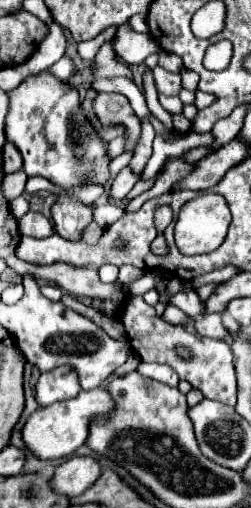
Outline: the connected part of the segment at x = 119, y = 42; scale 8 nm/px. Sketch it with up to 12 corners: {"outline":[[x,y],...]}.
{"outline":[[118,27],[114,49],[128,65],[158,51],[146,33]]}

